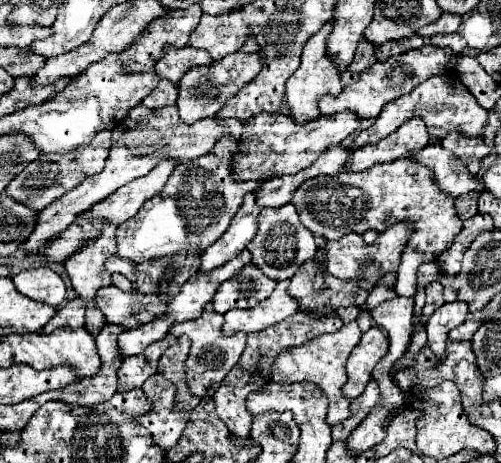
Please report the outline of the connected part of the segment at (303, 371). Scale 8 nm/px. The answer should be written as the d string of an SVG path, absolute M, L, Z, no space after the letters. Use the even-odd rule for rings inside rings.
M349 322L345 324L341 330L333 332L333 334L323 334L317 336L301 346L289 348L285 352L281 352L273 364L273 372L271 372L271 380L277 384L295 384L295 382L313 382L327 398L329 398L329 412L327 412L327 424L329 426L337 426L343 420L349 418L349 400L343 398L341 394L341 386L347 382L347 374L345 374L345 360L351 354L351 350L357 346L361 338L361 330L357 326L357 322Z

